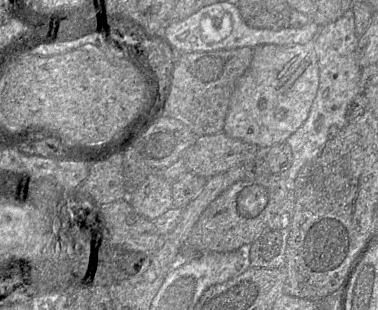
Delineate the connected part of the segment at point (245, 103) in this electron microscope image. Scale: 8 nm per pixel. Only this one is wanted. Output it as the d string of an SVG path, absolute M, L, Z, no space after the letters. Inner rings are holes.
M313 42L294 45L266 44L254 48L248 69L236 82L231 94L223 132L229 137L242 140L266 150L286 142L308 118L319 87L319 66Z

